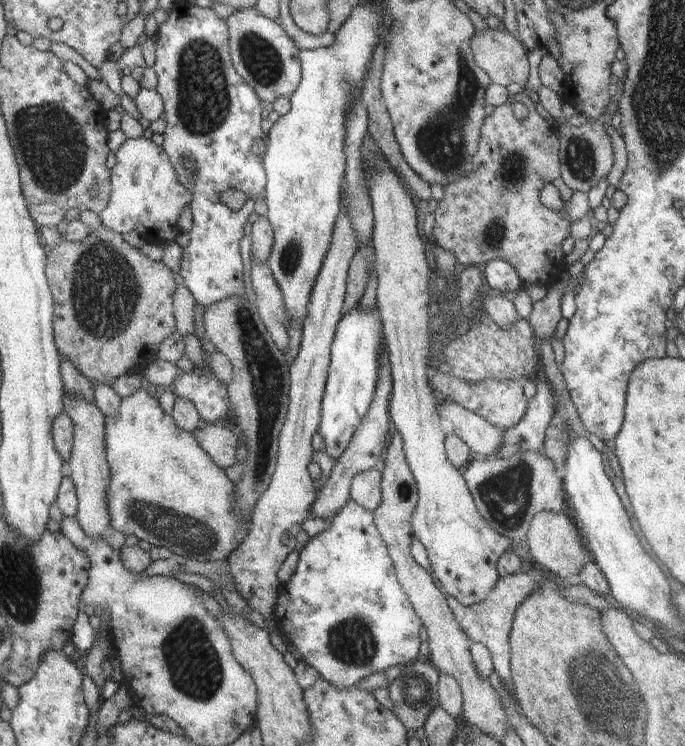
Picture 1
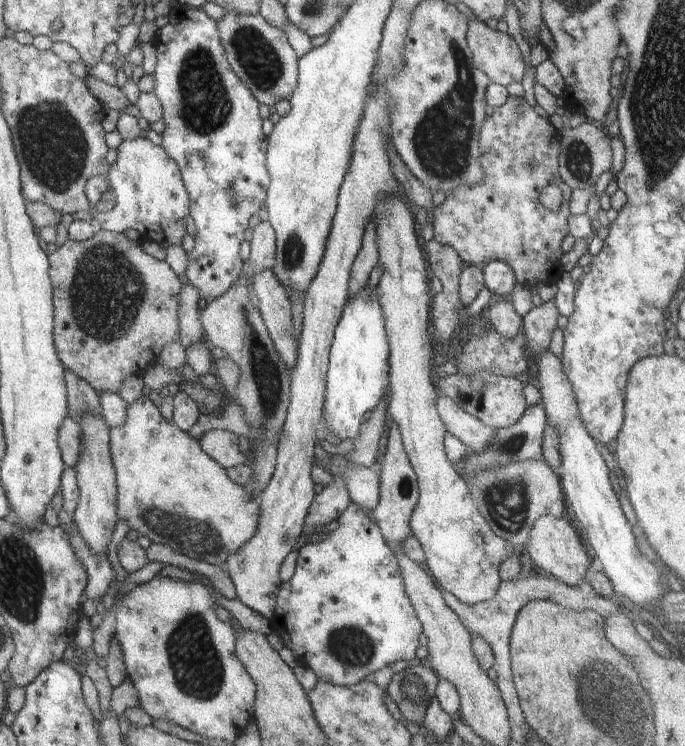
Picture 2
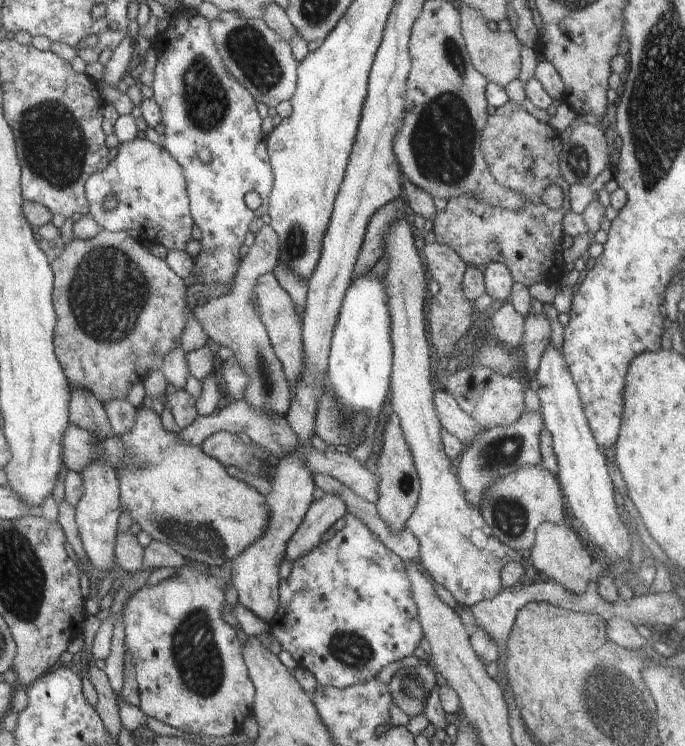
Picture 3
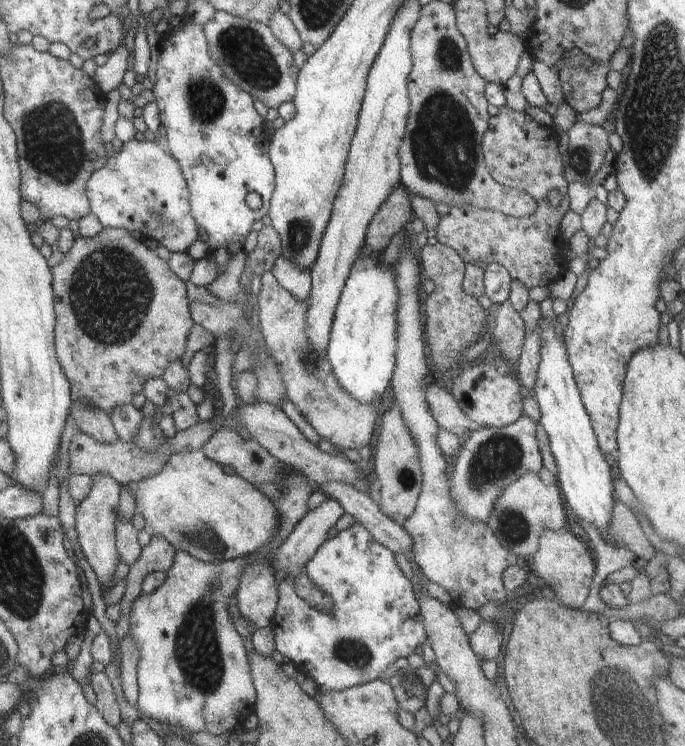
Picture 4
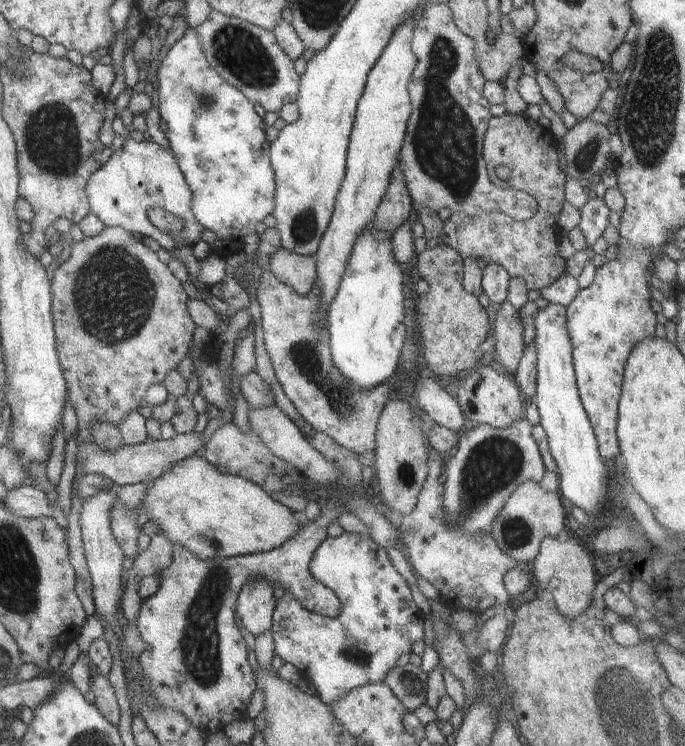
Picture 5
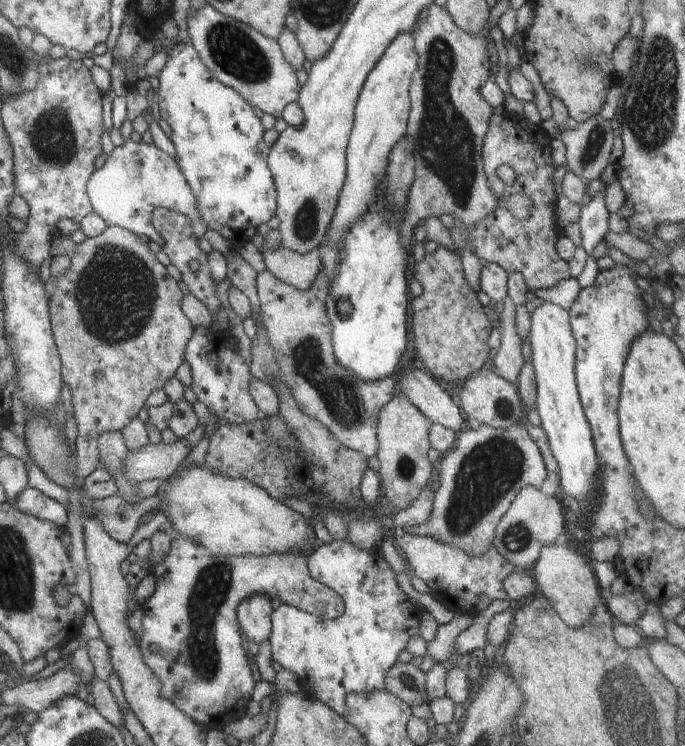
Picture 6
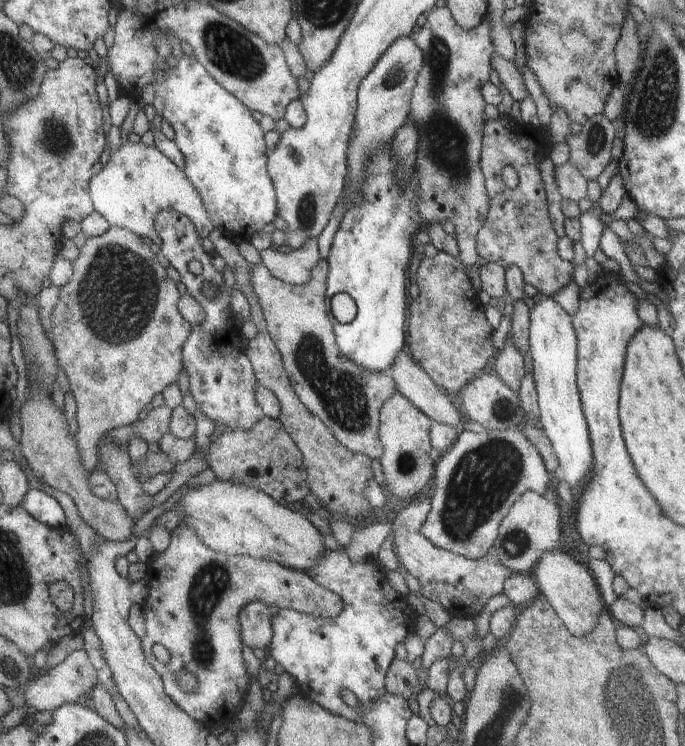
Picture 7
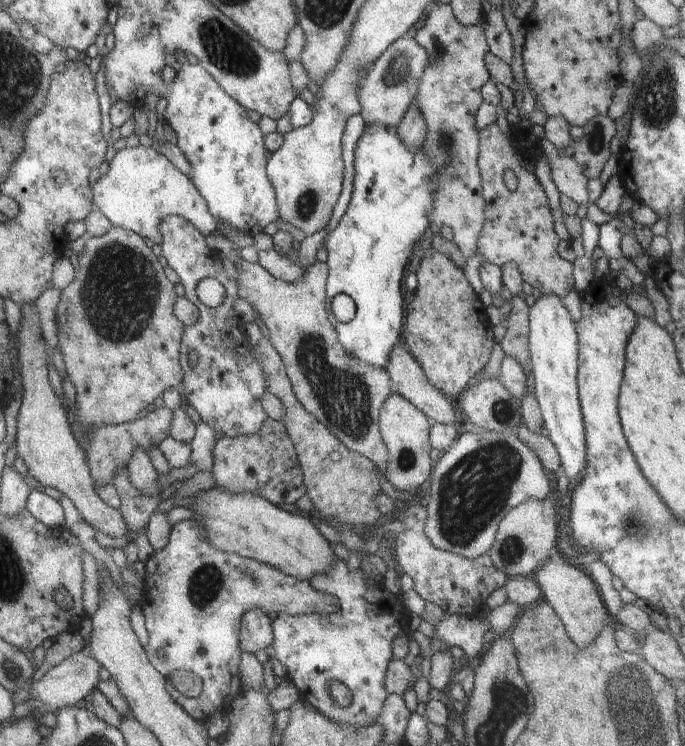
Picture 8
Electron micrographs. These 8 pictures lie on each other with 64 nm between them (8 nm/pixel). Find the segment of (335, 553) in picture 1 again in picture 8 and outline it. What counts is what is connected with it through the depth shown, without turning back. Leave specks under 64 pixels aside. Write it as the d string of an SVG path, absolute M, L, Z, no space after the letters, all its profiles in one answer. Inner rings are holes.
M338 558L334 560L335 566L328 575L317 575L310 580L310 583L317 591L335 597L340 609L328 616L277 614L271 622L272 647L276 651L275 658L288 669L287 678L290 678L299 690L300 699L333 723L361 729L377 722L377 716L381 713L384 701L389 695L385 690L385 670L393 658L391 642L396 636L408 630L410 614L402 599L391 593L383 582L377 583L375 588L368 587L360 568L350 572L343 560ZM329 680L338 680L350 688L353 700L348 707L342 708L330 698L327 690Z

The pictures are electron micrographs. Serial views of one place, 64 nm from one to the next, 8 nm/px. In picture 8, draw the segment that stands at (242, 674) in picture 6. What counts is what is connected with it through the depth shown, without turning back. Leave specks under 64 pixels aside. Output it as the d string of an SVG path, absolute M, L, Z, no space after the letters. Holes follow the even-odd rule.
M184 519L172 525L168 544L162 550L154 551L145 561L145 565L145 590L140 603L149 634L145 653L150 664L165 678L165 689L172 700L192 718L204 724L216 712L227 716L231 702L244 692L239 677L241 650L238 644L244 613L266 606L267 610L274 614L328 616L340 609L335 597L317 591L310 582L299 581L273 566L212 546L207 539L205 528L193 519ZM158 650L164 652L164 657L158 656ZM174 670L188 670L202 678L204 688L198 698L184 696L174 687L168 677Z

